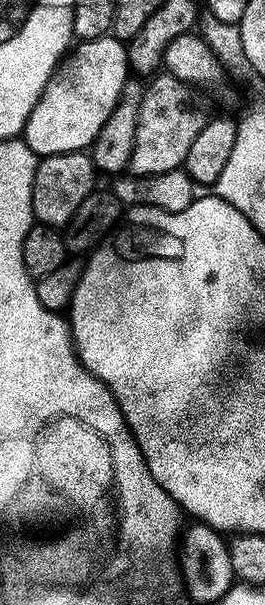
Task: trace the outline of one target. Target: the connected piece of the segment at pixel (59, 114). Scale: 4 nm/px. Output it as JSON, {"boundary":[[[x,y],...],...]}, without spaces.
{"boundary":[[[108,35],[92,41],[79,41],[48,79],[33,111],[27,116],[21,134],[22,140],[39,157],[47,157],[50,153],[77,153],[86,150],[97,139],[97,131],[105,127],[105,119],[109,119],[113,107],[117,107],[121,87],[125,87],[128,76],[127,47],[118,37]]]}

